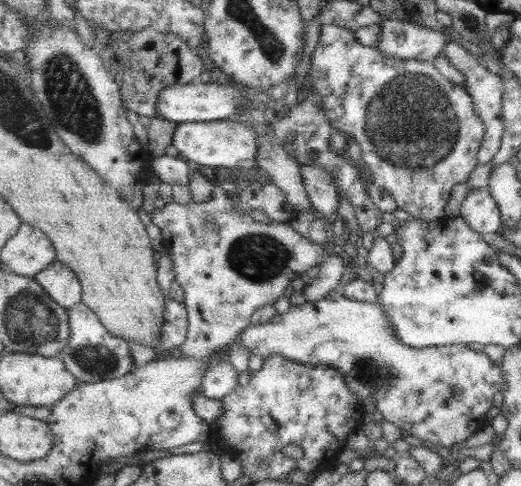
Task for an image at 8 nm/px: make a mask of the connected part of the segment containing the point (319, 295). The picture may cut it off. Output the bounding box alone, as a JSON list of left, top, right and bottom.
[302,252,347,302]

